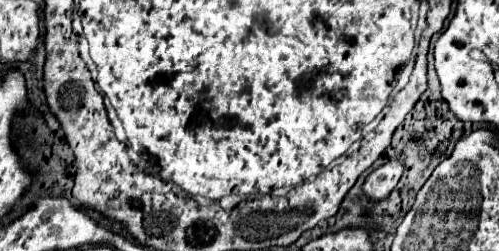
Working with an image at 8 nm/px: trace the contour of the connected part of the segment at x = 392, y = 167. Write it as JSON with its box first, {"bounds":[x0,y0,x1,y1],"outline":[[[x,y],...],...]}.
{"bounds":[363,162,403,202],"outline":[[[387,162],[385,166],[377,168],[367,176],[363,184],[363,194],[373,202],[385,200],[391,194],[391,190],[397,186],[401,174],[403,174],[403,166],[399,162]]]}

